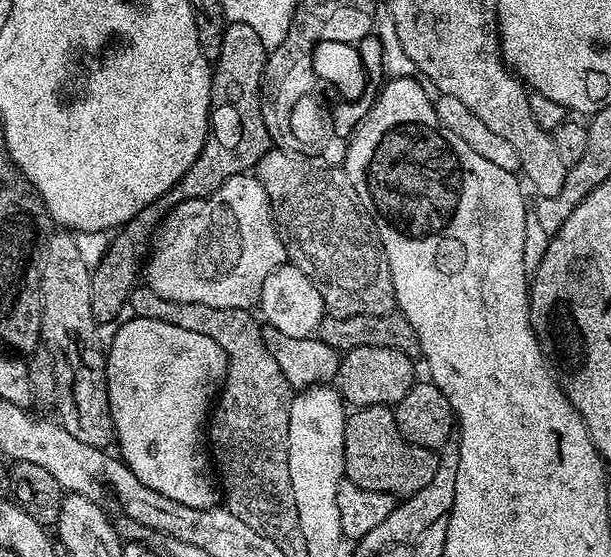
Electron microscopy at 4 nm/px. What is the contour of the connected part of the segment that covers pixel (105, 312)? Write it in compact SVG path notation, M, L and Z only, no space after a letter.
M227 22L224 45L221 46L220 57L213 64L210 77L210 125L206 143L196 161L192 161L188 173L184 173L175 187L168 189L156 201L140 209L136 217L117 228L108 245L108 253L104 253L104 261L90 271L90 300L95 320L119 318L123 303L129 300L130 292L139 282L155 224L182 200L203 199L205 195L220 189L224 181L253 172L260 157L271 150L271 135L265 127L260 98L267 54L267 47L249 25Z

